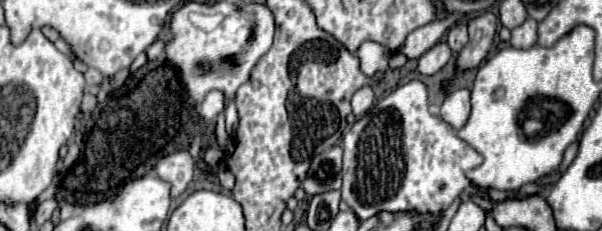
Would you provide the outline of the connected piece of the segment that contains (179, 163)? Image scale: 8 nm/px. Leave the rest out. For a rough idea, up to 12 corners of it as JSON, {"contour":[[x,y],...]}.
{"contour":[[176,151],[156,163],[154,173],[172,185],[172,197],[184,193],[194,177],[194,159]]}

